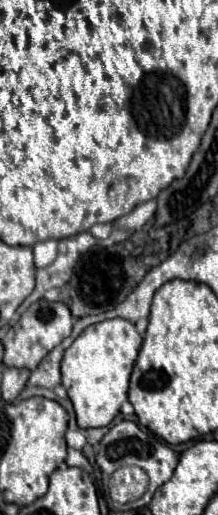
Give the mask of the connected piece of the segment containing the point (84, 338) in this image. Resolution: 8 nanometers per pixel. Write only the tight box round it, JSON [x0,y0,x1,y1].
[62,318,142,428]

